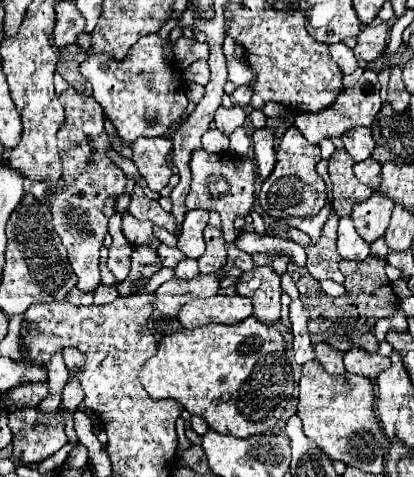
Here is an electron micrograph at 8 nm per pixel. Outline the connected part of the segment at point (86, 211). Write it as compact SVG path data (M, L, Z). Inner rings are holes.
M67 88L59 98L65 106L65 124L57 136L57 148L63 164L61 180L65 182L65 188L51 194L49 204L53 228L67 248L69 262L77 274L77 288L81 292L91 292L101 284L99 248L103 246L109 222L103 214L103 204L109 196L117 198L125 192L127 178L105 154L111 148L111 142L103 128L103 108L95 102L95 98L79 94L73 88Z

